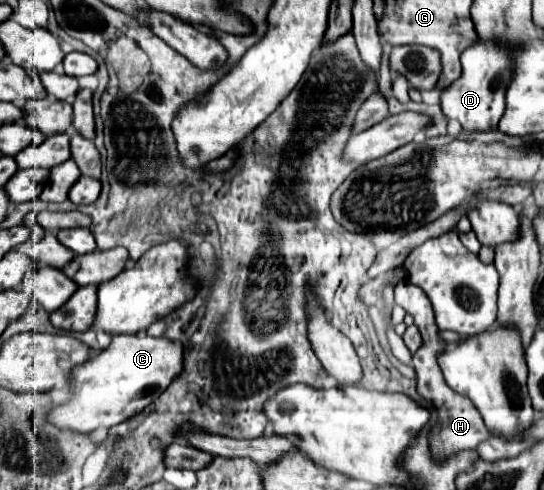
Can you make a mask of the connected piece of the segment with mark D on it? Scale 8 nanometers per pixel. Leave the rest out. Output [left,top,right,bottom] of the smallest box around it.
[441,40,511,130]

